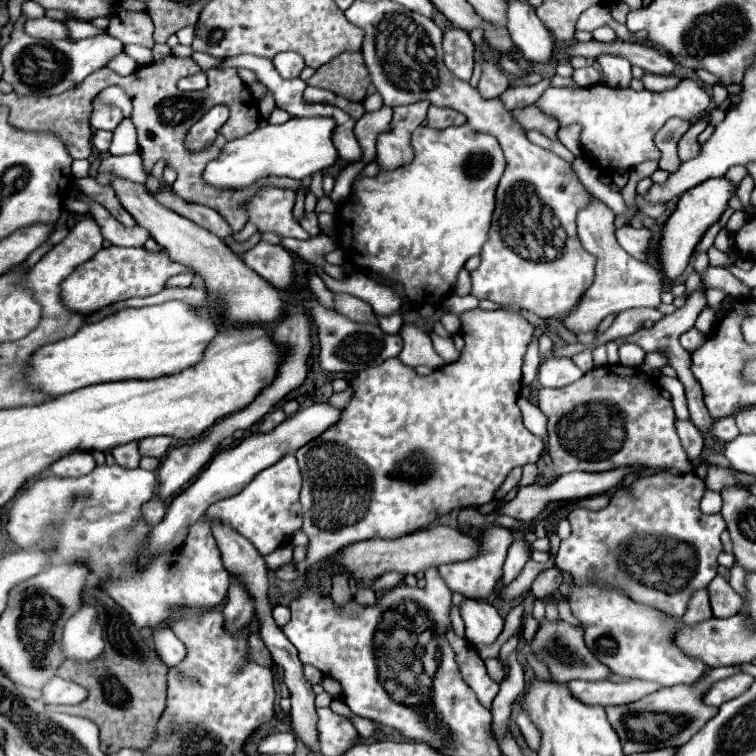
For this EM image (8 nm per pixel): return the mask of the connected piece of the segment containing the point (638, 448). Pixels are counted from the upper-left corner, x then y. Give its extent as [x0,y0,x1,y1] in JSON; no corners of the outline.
[537,364,691,480]

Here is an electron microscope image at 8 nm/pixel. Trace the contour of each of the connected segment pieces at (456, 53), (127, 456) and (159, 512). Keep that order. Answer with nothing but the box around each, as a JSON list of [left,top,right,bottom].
[[443,28,473,80],[111,442,139,468],[143,498,167,524]]

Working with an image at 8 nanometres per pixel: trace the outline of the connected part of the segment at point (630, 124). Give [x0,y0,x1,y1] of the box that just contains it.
[535,80,711,172]

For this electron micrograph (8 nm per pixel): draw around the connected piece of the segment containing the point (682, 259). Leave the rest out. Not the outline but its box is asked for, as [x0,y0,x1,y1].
[657,178,733,282]

